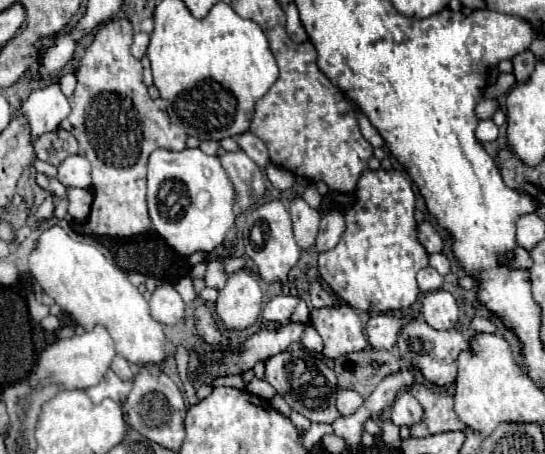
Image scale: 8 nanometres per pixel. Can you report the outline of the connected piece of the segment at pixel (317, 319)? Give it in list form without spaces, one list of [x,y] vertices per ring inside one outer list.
[[[333,290],[329,292],[335,298],[335,306],[311,310],[311,326],[319,332],[325,344],[323,356],[335,360],[349,352],[367,350],[369,342],[359,314],[349,304],[343,304]]]

